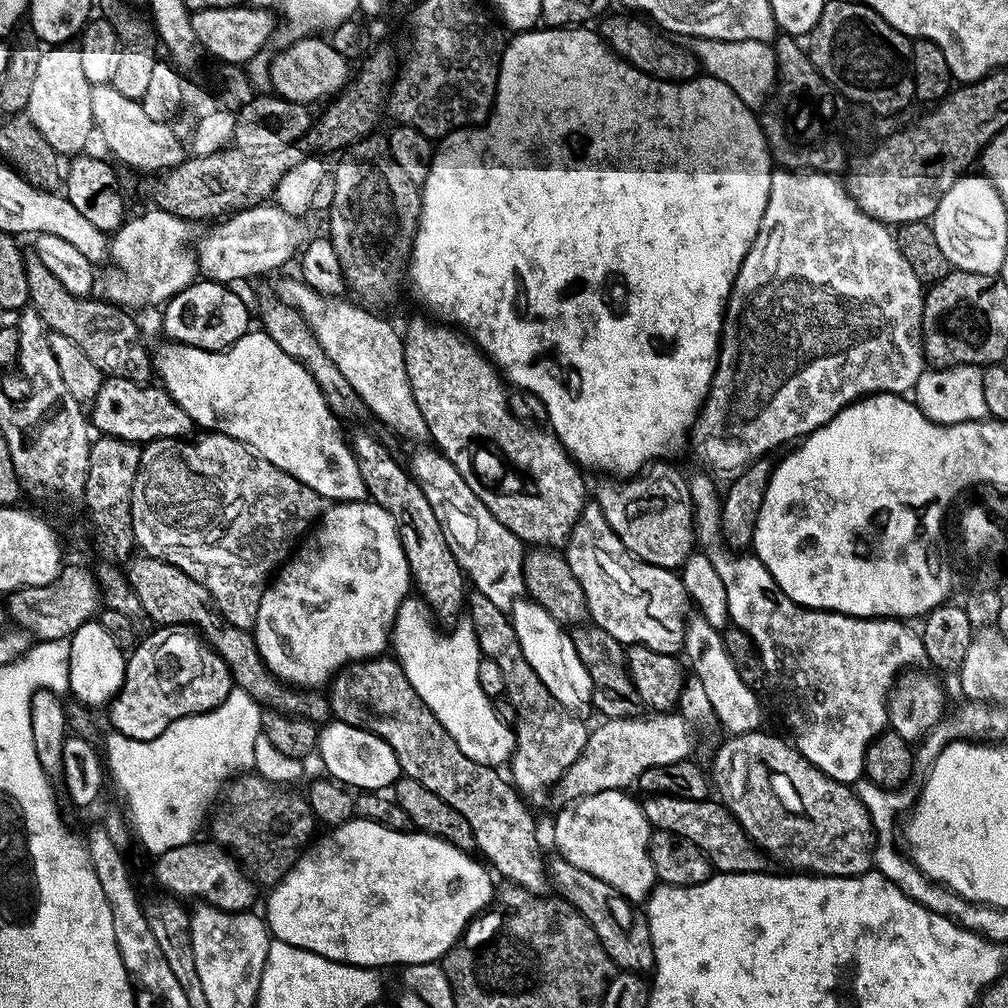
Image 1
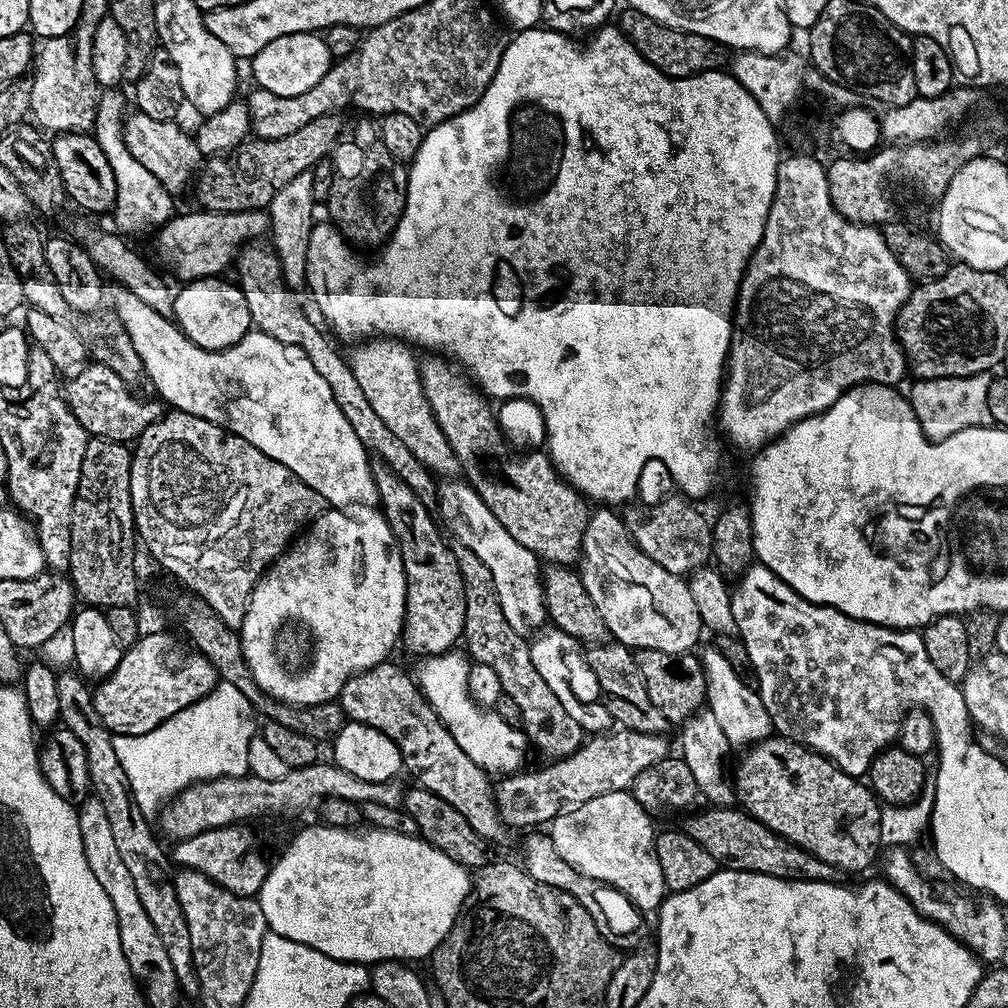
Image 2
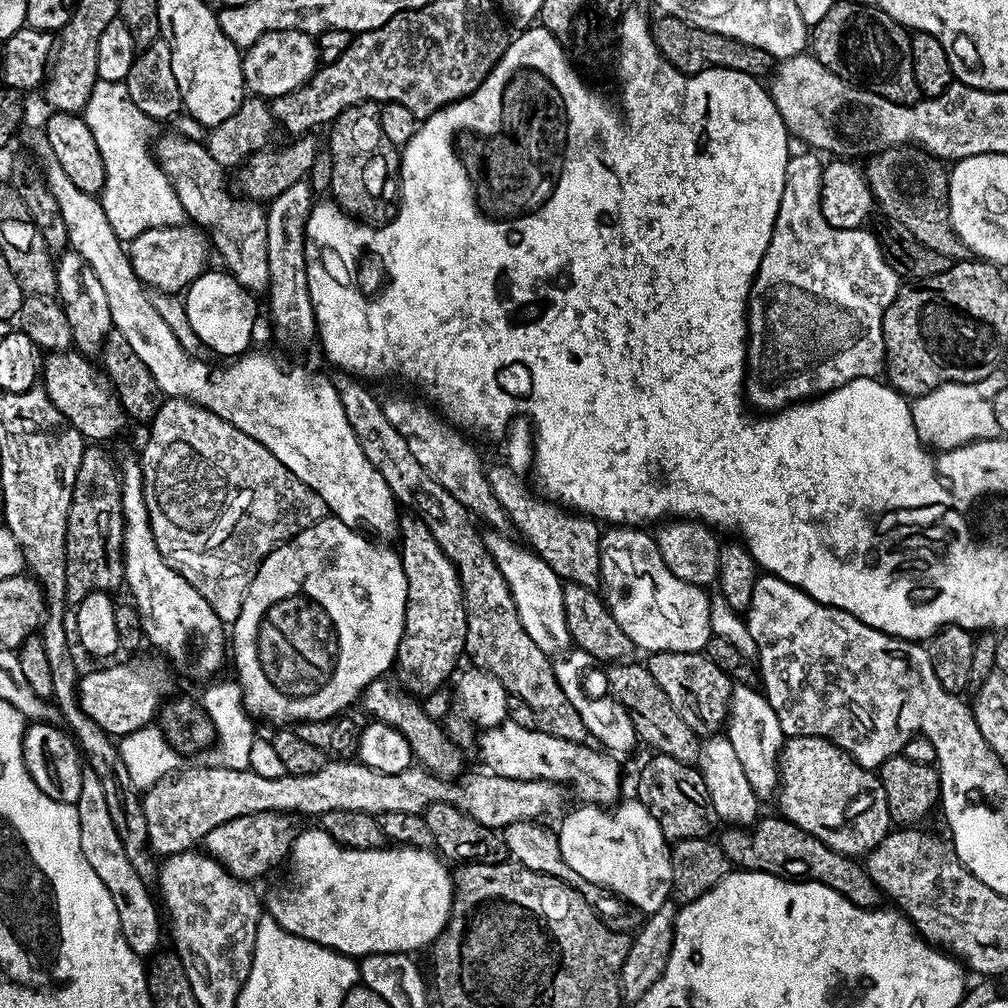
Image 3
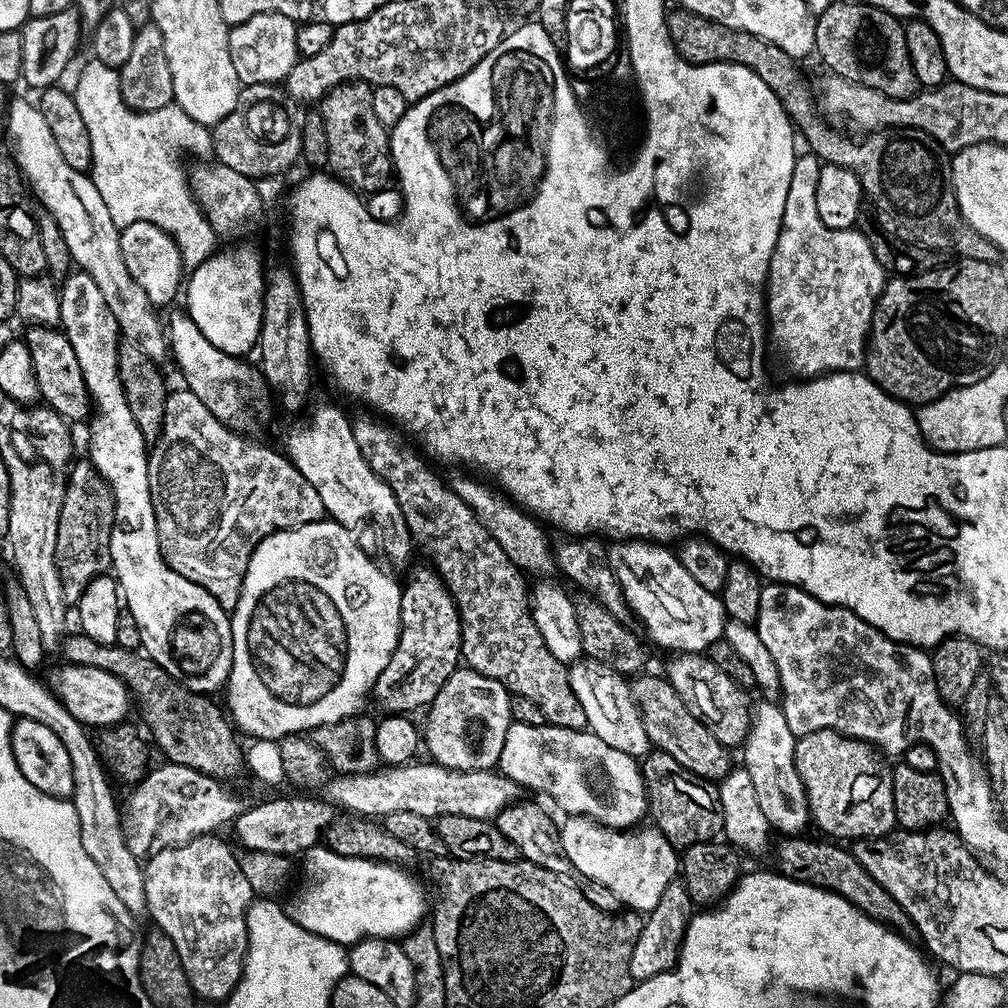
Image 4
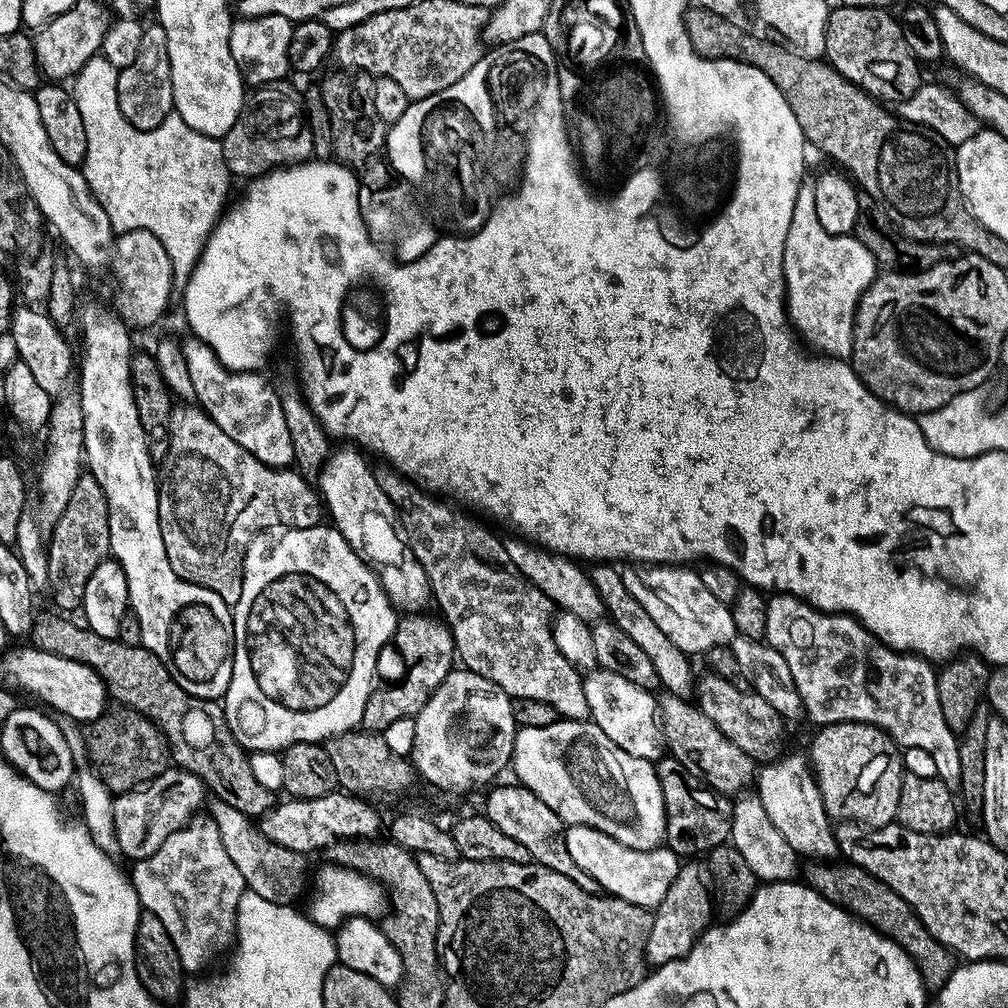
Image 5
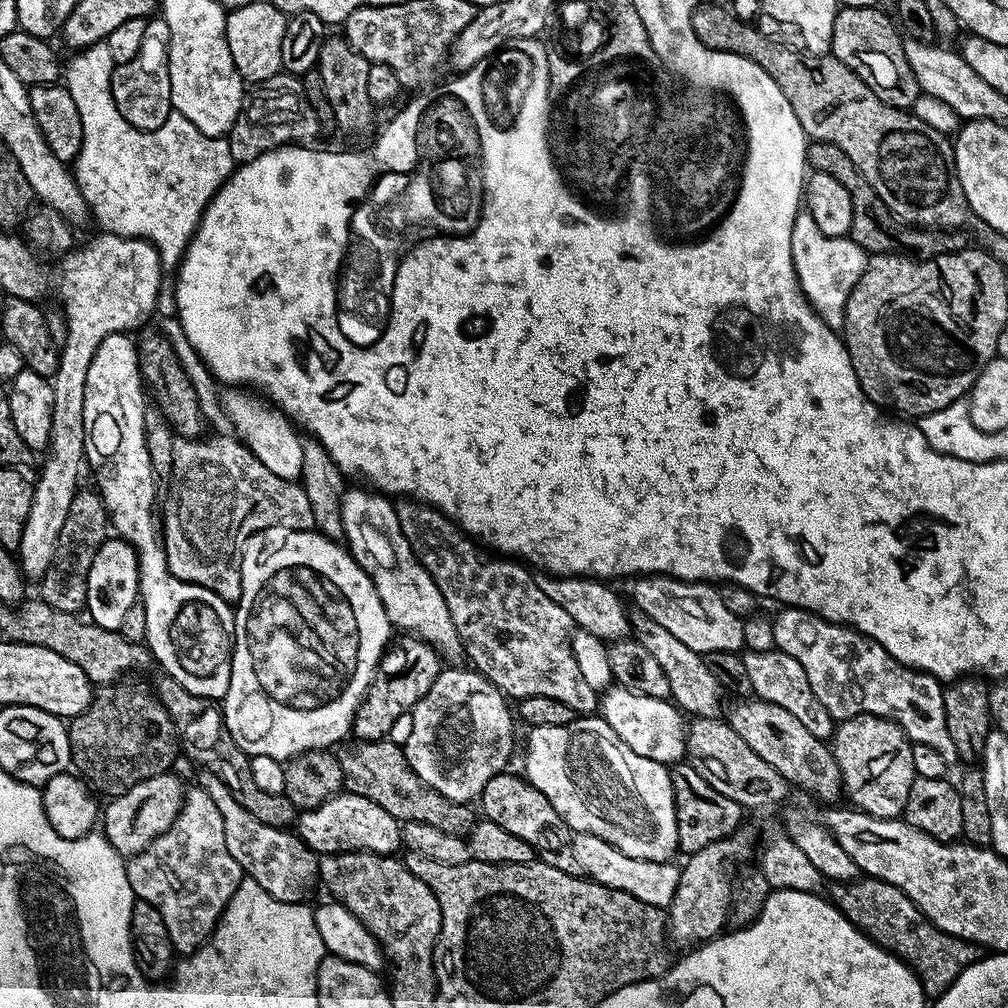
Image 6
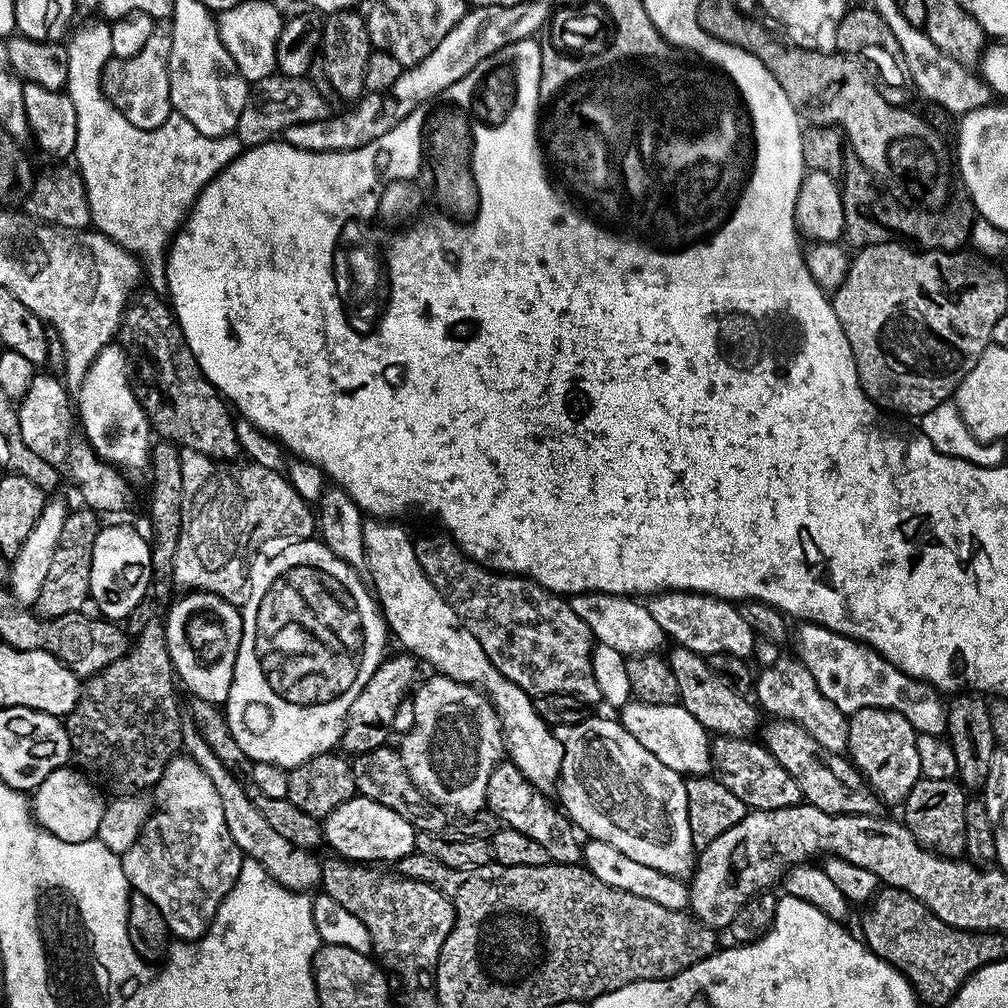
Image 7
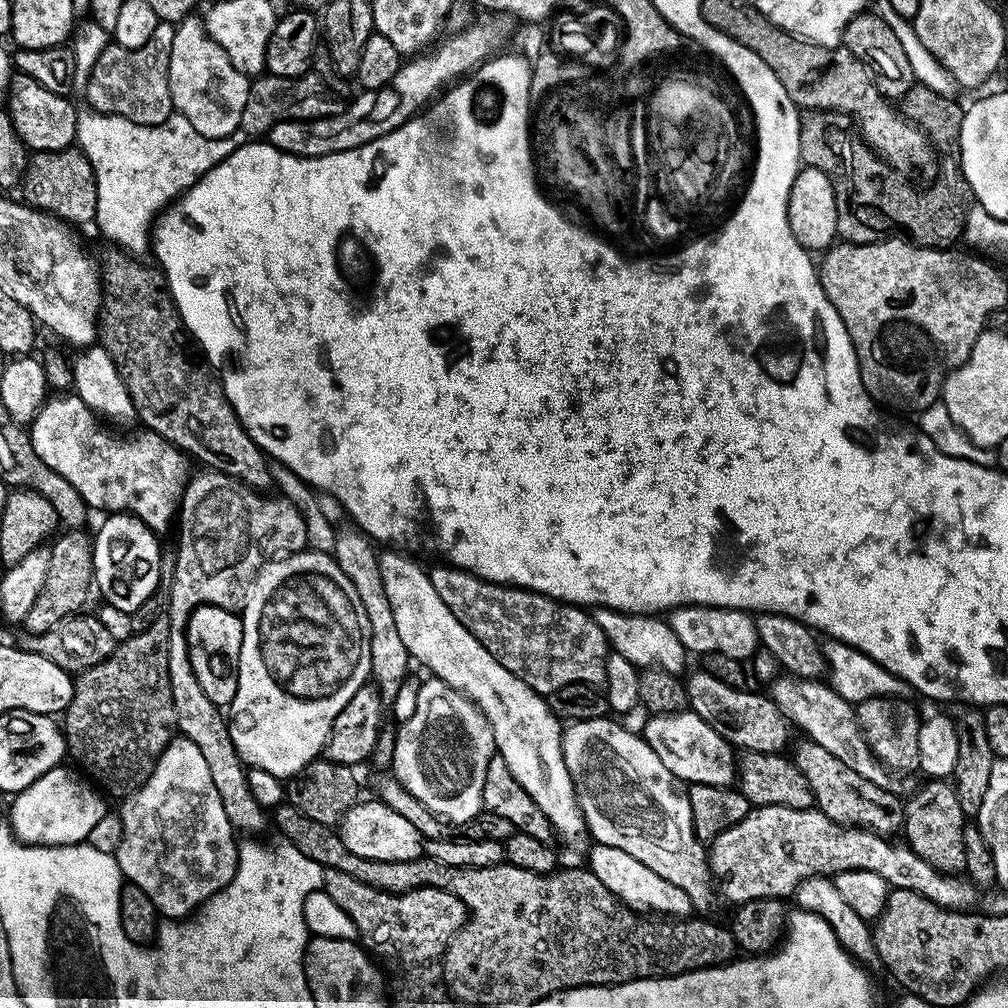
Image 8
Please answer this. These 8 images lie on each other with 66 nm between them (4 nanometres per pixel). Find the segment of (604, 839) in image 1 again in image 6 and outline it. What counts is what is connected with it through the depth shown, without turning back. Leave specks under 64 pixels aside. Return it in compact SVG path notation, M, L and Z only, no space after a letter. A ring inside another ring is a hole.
M589 832L573 835L572 845L574 846L574 858L578 858L585 877L623 892L632 892L634 898L638 898L650 906L667 909L678 890L681 869L677 865L674 866L675 863L667 860L650 862L642 858L630 858L626 854L622 854L622 850L610 846L610 842L606 842Z

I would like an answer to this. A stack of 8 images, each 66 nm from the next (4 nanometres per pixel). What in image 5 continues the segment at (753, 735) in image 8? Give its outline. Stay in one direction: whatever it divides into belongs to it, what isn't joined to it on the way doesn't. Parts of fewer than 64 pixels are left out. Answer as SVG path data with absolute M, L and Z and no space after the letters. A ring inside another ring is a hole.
M608 562L593 563L590 568L590 577L602 598L607 619L616 624L618 630L622 630L622 634L628 635L649 656L650 663L653 664L656 671L659 687L661 689L664 687L663 691L667 695L691 697L694 692L694 676L692 680L692 664L688 661L691 660L689 653L674 646L674 642L670 642L670 638L666 638L666 634L662 634L662 630L658 630L654 618L650 618L650 614L646 614L646 610L642 610L638 598L634 598L634 594L630 594L630 590L626 590L626 582L622 582L620 574L621 569Z

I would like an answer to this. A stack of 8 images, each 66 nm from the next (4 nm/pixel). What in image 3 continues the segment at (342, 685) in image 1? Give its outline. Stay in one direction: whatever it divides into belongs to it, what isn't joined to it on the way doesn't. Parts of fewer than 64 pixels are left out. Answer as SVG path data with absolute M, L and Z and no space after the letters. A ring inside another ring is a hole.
M381 678L370 682L361 692L358 701L359 707L364 707L364 712L373 721L378 723L385 723L386 726L393 727L394 730L401 732L406 741L410 744L415 763L421 768L427 768L428 771L433 772L436 776L443 776L445 778L456 778L461 775L460 769L460 752L452 745L452 740L446 733L440 729L440 724L423 708L421 701L413 696L410 692L405 692L399 684L393 682L388 678Z

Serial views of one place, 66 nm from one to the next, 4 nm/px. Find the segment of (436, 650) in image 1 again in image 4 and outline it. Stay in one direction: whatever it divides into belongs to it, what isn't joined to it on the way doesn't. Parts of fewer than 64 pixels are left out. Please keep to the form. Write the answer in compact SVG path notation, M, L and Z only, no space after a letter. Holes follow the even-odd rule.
M547 722L539 723L512 723L498 765L498 771L503 776L519 784L521 789L545 792L568 816L588 816L608 828L632 830L643 821L640 820L643 816L649 815L648 790L644 786L644 776L640 773L637 757L622 754L622 750L614 750L614 746L606 746L606 742L602 742L602 738L590 730L570 730Z

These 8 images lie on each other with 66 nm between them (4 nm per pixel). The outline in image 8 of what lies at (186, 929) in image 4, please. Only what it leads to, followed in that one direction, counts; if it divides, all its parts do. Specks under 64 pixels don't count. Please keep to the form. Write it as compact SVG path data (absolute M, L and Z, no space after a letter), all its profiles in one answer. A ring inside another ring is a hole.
M179 734L173 735L171 742L166 746L166 750L158 758L156 769L152 771L150 779L136 792L127 793L123 797L123 800L124 805L118 808L118 815L124 827L124 833L122 834L122 842L114 853L116 867L121 877L127 883L138 886L141 890L146 890L150 902L154 902L156 911L161 917L167 918L168 920L183 920L191 917L201 904L206 903L214 894L218 894L218 890L225 888L234 878L236 863L240 857L238 839L236 840L237 833L233 829L230 818L226 818L226 806L222 806L222 797L218 794L217 788L214 787L214 777L210 774L210 766L206 762L202 750L198 750L198 746L190 738Z

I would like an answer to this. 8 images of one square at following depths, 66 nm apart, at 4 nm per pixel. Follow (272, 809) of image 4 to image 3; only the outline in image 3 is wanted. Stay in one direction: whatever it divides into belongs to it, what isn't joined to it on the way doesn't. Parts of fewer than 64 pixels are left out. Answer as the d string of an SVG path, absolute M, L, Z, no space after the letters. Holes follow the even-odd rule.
M263 812L234 818L222 826L214 826L214 830L204 836L202 848L208 855L215 856L216 861L224 865L231 876L245 882L256 882L259 876L266 875L279 864L281 867L287 861L292 843L298 835L295 822L291 815L282 812Z

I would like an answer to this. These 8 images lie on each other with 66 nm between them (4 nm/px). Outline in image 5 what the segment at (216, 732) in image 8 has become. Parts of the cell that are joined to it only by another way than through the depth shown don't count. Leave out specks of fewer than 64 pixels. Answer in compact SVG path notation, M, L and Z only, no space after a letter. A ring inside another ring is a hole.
M213 799L210 815L218 826L218 834L222 834L222 846L226 846L226 854L238 866L242 873L245 887L261 895L267 901L277 902L279 905L292 904L295 899L306 890L310 876L305 853L286 850L286 846L278 846L278 842L270 842L260 833L259 827L242 810L234 810L230 802Z

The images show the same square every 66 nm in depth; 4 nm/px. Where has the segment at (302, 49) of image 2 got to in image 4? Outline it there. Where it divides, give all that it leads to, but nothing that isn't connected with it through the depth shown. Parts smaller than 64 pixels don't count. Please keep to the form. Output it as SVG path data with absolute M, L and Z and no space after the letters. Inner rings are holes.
M271 12L257 16L245 24L239 24L229 31L230 54L234 58L234 74L238 74L241 85L276 84L287 81L288 75L296 69L301 54L298 48L297 21Z

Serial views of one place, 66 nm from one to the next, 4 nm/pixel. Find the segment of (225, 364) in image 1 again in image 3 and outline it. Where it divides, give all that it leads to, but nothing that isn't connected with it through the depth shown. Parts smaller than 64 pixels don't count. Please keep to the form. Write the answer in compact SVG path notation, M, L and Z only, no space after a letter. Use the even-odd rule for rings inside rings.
M36 134L32 140L32 148L38 155L45 156L42 171L50 193L54 194L54 199L58 202L62 219L66 222L71 251L82 254L82 258L90 262L90 270L94 270L94 275L106 294L106 303L110 305L113 329L123 334L137 352L138 358L146 362L146 370L154 374L154 382L158 382L165 397L181 396L184 400L192 400L231 424L237 423L238 417L228 412L228 408L252 408L252 412L246 413L244 420L242 419L244 431L250 434L250 438L262 442L262 446L266 446L266 450L270 450L270 454L274 454L274 458L278 458L278 462L286 466L286 470L293 472L303 484L310 486L310 490L317 492L335 519L353 525L376 538L384 535L395 537L398 528L394 523L394 516L392 520L392 508L397 507L397 502L392 496L390 486L386 486L386 478L382 478L382 474L378 474L378 470L370 466L366 454L362 454L362 446L358 446L358 438L350 422L346 422L346 410L342 410L342 398L338 398L335 383L324 376L311 376L304 368L283 368L270 353L255 350L235 357L231 362L225 363L228 364L225 368L207 368L199 360L199 355L179 344L173 331L166 326L165 319L155 310L149 289L144 281L138 278L134 266L128 260L127 251L106 218L99 199L91 192L78 190L78 186L70 182L66 170L62 170L62 166L58 166L58 162L51 155L50 142L44 135Z

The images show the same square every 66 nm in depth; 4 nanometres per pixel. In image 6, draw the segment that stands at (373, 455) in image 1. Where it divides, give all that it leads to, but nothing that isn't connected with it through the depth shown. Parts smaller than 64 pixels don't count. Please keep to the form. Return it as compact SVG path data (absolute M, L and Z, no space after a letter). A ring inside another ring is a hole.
M411 634L393 639L381 656L376 675L368 691L360 699L358 710L352 719L351 735L357 740L383 740L388 738L392 725L402 714L411 712L412 707L418 703L434 686L438 674L442 671L442 657L435 652L424 640Z

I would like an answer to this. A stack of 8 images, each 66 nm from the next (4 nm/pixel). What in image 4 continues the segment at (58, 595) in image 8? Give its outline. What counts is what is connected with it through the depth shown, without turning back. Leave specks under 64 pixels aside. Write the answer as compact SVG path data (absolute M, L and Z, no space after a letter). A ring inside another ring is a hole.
M77 459L71 465L68 483L64 485L62 514L58 520L58 574L62 578L62 594L69 606L79 605L86 586L94 578L109 571L110 534L116 527L116 503L112 488L100 477L91 459Z

